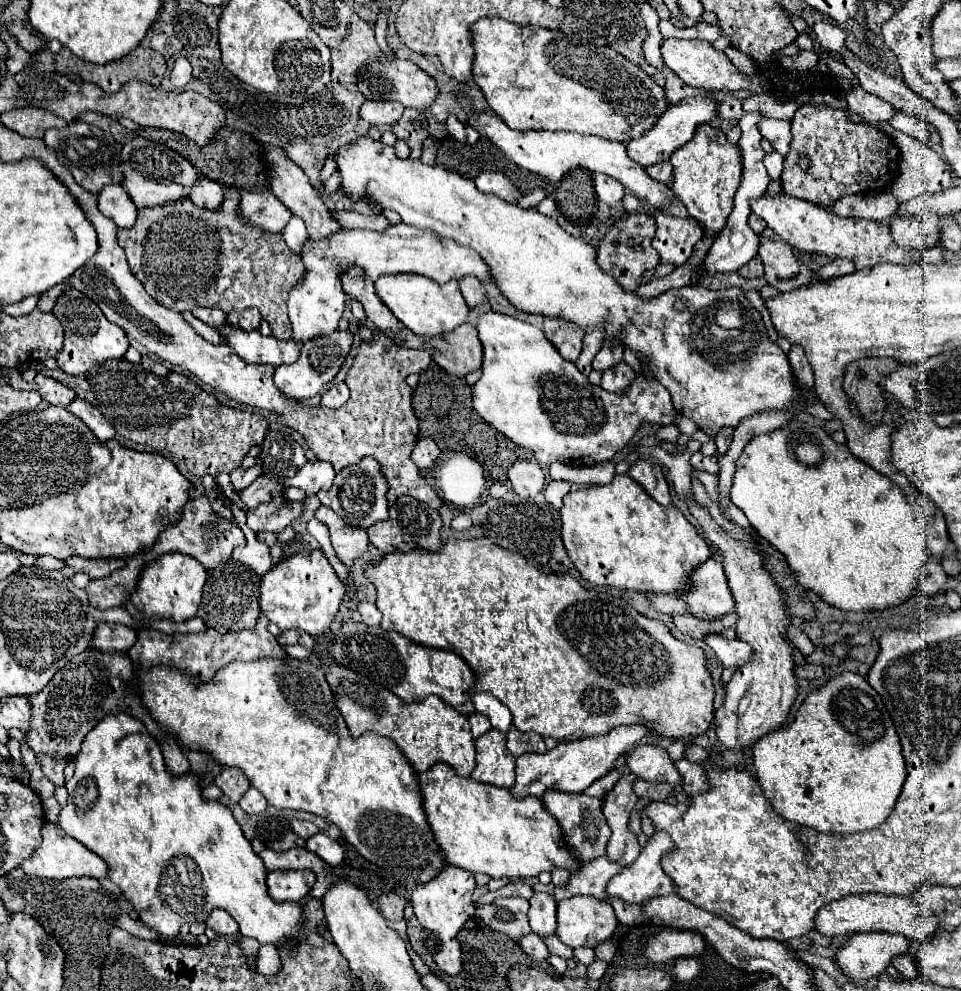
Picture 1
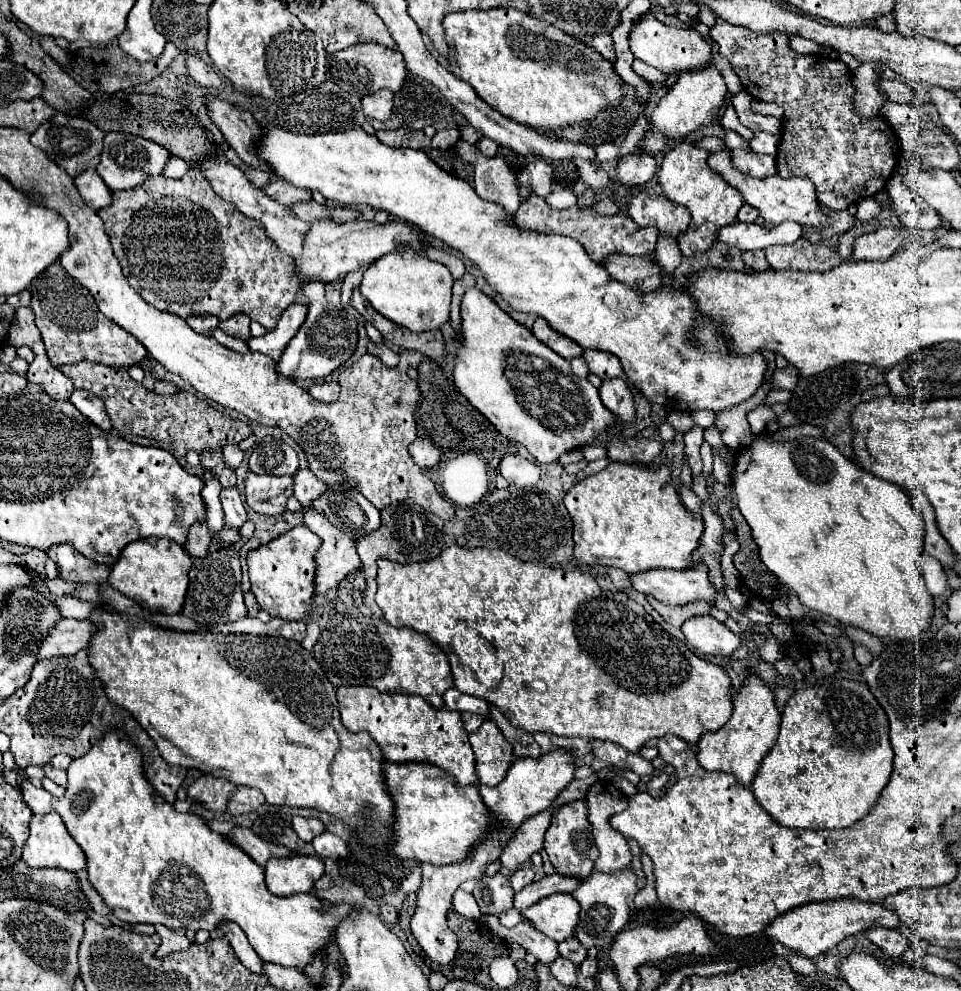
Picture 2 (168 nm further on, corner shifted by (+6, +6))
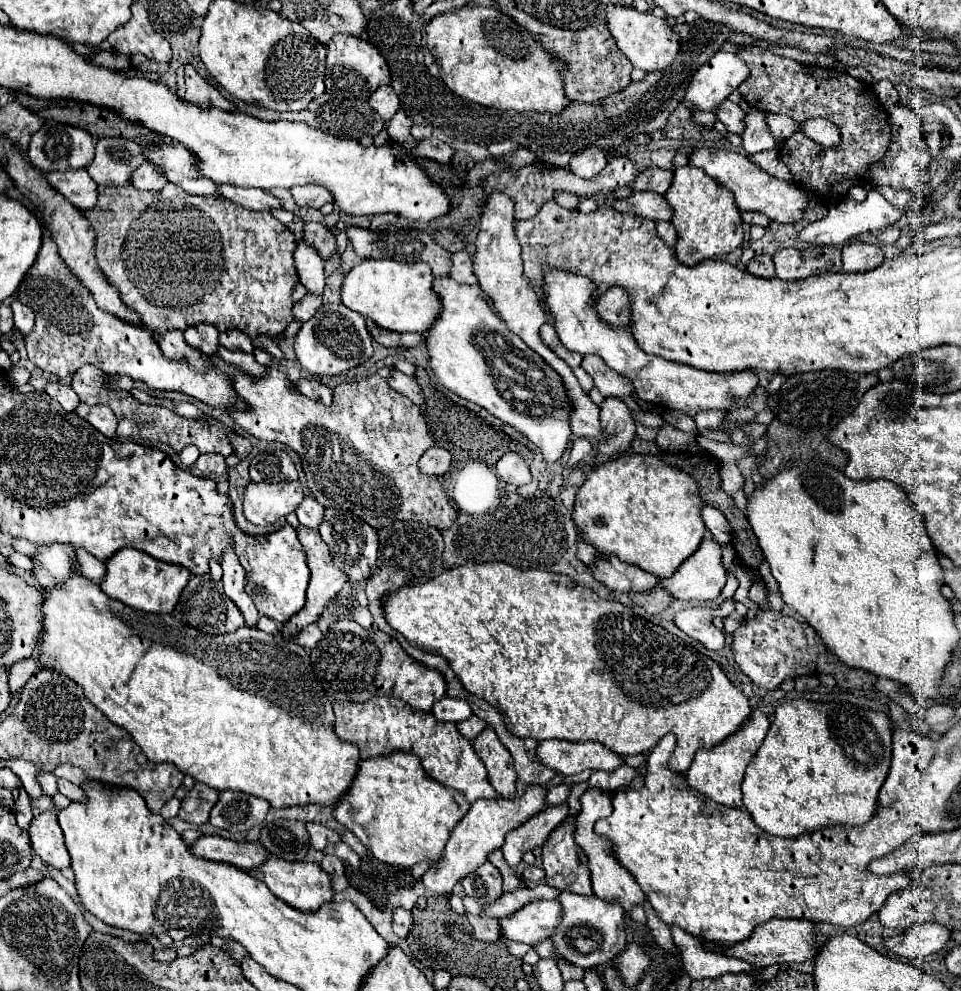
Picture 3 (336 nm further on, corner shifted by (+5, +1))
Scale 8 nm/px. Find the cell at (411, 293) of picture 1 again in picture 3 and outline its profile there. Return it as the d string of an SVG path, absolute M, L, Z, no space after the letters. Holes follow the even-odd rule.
M362 260L352 266L342 280L342 304L364 318L374 320L380 328L392 332L424 334L440 314L440 300L432 290L432 270L424 262L406 264L396 260Z

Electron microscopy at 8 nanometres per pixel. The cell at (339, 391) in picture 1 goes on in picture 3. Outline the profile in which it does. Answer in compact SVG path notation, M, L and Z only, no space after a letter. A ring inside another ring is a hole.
M300 378L294 382L294 386L304 394L308 396L310 400L318 400L322 404L330 404L332 402L332 388L322 384L320 380L308 380L308 378Z

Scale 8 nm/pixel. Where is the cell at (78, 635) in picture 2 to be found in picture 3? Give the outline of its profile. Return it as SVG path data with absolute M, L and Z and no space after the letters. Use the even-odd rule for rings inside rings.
M28 658L28 660L22 660L22 662L16 662L10 670L8 670L8 686L10 686L10 692L18 692L26 680L40 668L38 664L38 658Z

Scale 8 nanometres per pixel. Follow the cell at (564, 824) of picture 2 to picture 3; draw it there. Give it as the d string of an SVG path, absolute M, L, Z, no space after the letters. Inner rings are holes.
M574 816L550 832L542 846L542 864L548 886L584 896L592 894L588 858L574 842Z

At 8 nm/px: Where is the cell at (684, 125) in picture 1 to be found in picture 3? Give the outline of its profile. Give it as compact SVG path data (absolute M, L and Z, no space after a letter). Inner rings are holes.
M718 50L706 66L700 66L686 92L686 100L694 104L694 110L714 112L746 78L750 70L742 58L732 52Z

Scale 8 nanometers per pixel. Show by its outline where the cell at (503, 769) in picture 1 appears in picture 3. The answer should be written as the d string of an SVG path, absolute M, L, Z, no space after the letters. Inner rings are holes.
M486 726L478 734L478 738L472 742L472 746L474 746L478 758L484 762L488 776L490 776L490 784L494 786L494 790L506 800L516 798L516 786L514 786L516 770L512 764L512 756L502 746L502 742L494 734L494 730L490 726Z

